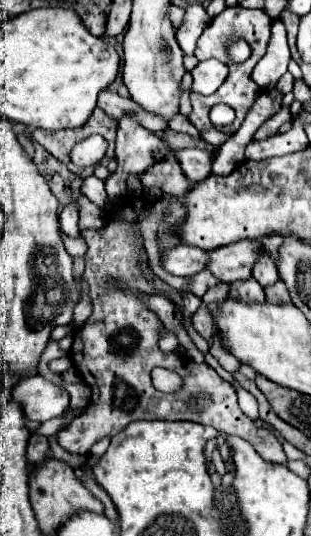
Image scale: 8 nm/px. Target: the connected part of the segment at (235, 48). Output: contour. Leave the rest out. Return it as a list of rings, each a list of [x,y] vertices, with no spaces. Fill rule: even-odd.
[[[243,39],[243,41],[231,41],[229,43],[229,47],[227,47],[227,53],[229,53],[229,57],[235,61],[235,63],[241,63],[241,61],[245,61],[249,55],[251,55],[251,47],[249,47],[249,43]]]

